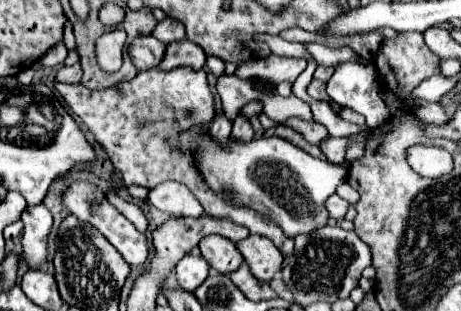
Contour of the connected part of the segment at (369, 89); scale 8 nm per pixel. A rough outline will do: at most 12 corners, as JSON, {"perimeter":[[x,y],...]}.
{"perimeter":[[340,62],[326,84],[368,128],[388,120],[374,64]]}

